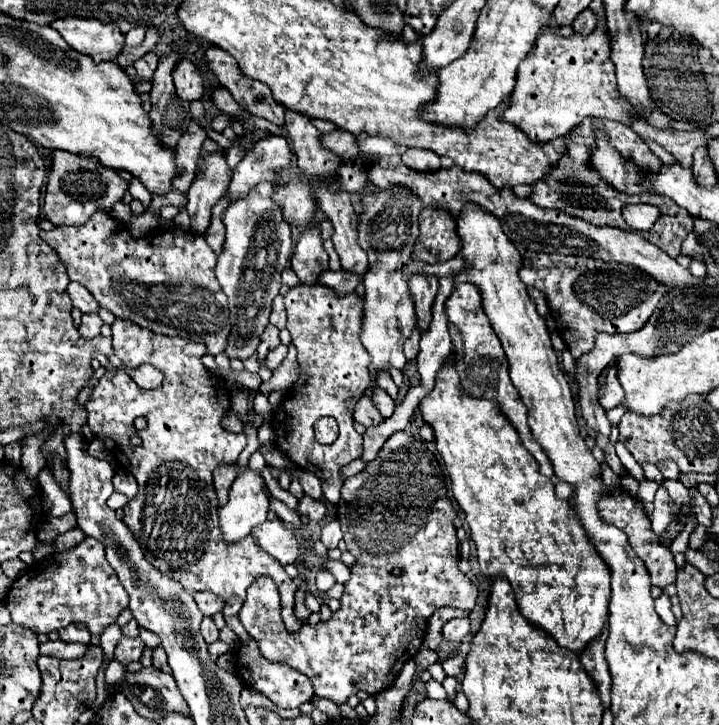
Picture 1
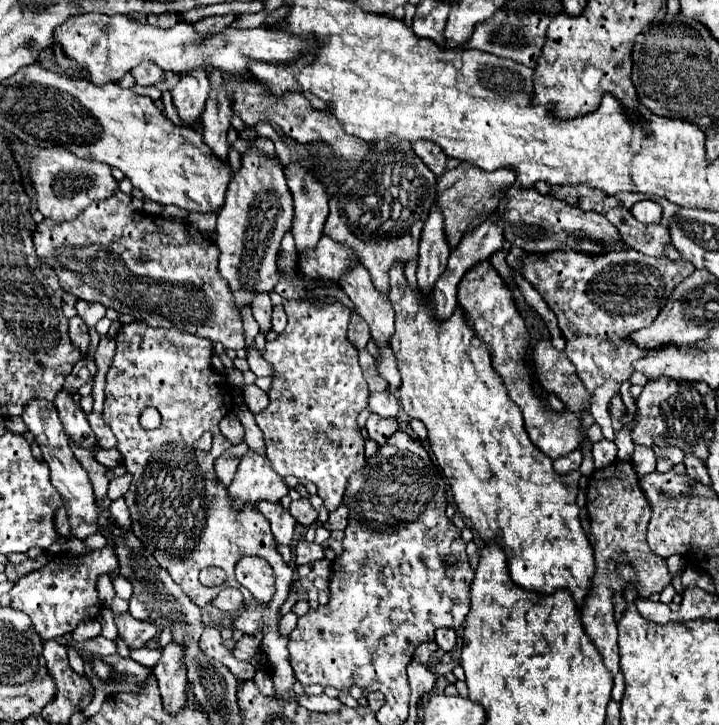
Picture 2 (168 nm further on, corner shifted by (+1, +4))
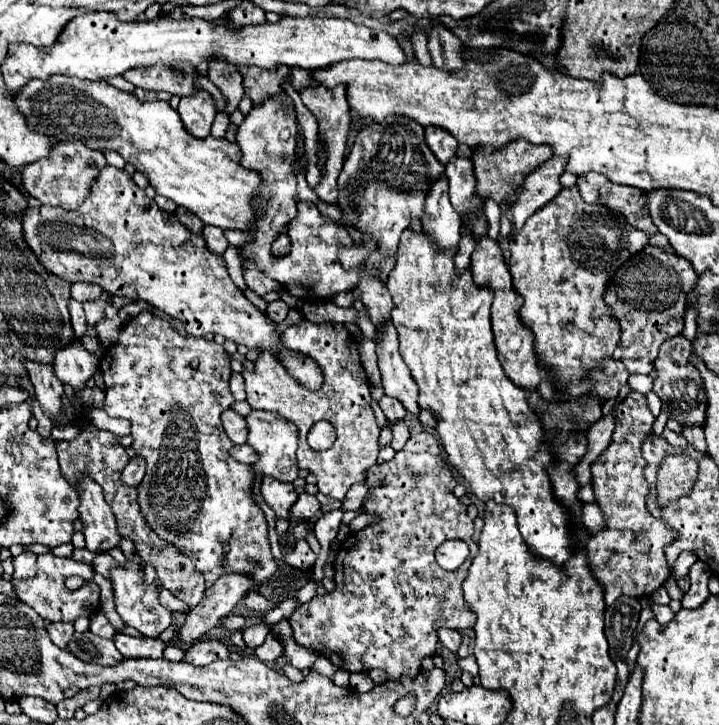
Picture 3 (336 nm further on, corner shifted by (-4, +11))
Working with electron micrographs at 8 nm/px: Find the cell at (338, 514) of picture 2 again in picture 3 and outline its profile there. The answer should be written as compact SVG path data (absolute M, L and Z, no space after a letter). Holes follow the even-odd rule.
M365 482L351 486L349 492L347 492L347 496L345 496L345 500L343 500L341 508L343 510L357 510L357 508L361 508L363 500L367 498L367 492L369 492L369 488L367 488Z

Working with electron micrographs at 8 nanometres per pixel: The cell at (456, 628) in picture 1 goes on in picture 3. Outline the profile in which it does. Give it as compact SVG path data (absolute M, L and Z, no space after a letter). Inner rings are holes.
M439 628L439 640L443 642L445 648L449 648L453 654L459 650L461 646L461 634L457 630L449 630L449 628Z

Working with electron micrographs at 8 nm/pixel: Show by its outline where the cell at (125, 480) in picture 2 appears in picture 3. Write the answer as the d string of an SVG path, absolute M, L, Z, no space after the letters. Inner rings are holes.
M141 456L131 458L129 464L123 470L123 482L127 486L139 486L141 480L143 480L143 476L145 476L145 460Z

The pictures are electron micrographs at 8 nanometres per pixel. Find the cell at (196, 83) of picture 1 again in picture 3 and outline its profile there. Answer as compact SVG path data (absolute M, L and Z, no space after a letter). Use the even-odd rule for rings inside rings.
M197 90L193 96L181 98L177 112L191 136L207 138L211 132L211 124L217 114L217 108L215 108L215 100L205 90Z

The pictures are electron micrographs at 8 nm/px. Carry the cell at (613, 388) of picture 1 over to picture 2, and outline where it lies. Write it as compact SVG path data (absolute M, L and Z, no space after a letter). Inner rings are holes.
M634 249L610 251L604 255L586 255L580 251L552 251L548 255L522 255L520 271L526 281L544 297L548 307L556 313L558 327L566 339L566 355L574 363L580 381L586 391L590 391L590 411L594 421L602 427L602 433L608 441L614 441L614 429L610 419L610 399L620 393L622 381L632 375L632 363L646 355L646 351L632 345L626 337L646 325L650 325L664 303L670 299L674 287L694 271L692 263L670 261L668 257L650 257Z

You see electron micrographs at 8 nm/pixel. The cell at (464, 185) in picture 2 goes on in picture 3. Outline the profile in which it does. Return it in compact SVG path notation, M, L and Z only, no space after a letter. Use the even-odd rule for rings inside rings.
M515 140L507 144L507 148L497 148L491 146L480 147L473 152L473 164L475 164L475 178L477 178L477 190L479 196L487 198L491 196L497 204L505 200L505 196L511 196L519 184L523 184L523 176L527 172L539 168L539 164L547 162L551 158L551 148L543 148L537 144L527 144L527 140Z

